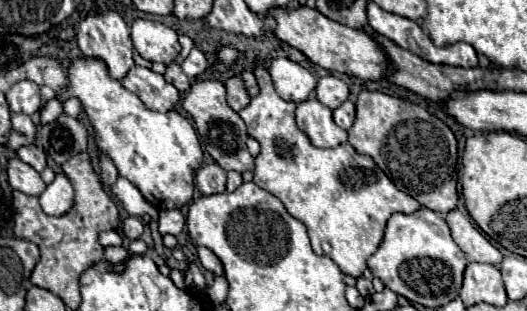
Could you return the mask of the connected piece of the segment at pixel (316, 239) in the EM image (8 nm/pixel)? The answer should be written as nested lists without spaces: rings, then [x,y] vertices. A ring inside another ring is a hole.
[[[256,62],[256,70],[254,76],[258,80],[260,86],[260,94],[256,98],[252,98],[252,102],[240,110],[240,118],[246,122],[248,126],[248,134],[252,138],[256,138],[260,142],[260,154],[256,158],[256,170],[254,170],[254,182],[258,186],[262,186],[264,190],[270,190],[270,194],[274,194],[276,198],[282,200],[282,204],[286,206],[286,210],[290,210],[290,214],[294,218],[298,218],[300,222],[306,224],[308,228],[308,236],[312,242],[312,248],[316,254],[324,254],[330,256],[344,274],[350,274],[354,278],[362,276],[362,272],[366,270],[366,260],[378,250],[378,246],[384,240],[384,230],[386,230],[386,222],[392,214],[402,212],[402,214],[412,214],[416,212],[420,206],[418,200],[414,200],[410,194],[400,192],[392,180],[376,166],[376,162],[370,156],[362,156],[358,154],[348,142],[338,146],[338,148],[330,148],[330,150],[322,150],[316,148],[302,130],[298,130],[296,122],[294,122],[294,102],[286,102],[282,100],[272,84],[270,74],[260,66],[260,62]]]

